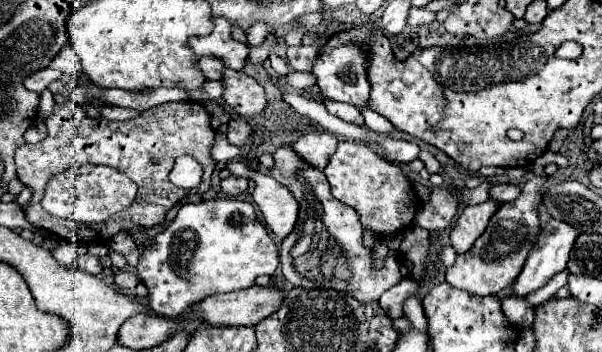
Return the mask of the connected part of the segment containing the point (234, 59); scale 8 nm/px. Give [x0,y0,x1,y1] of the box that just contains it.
[191,17,249,71]

